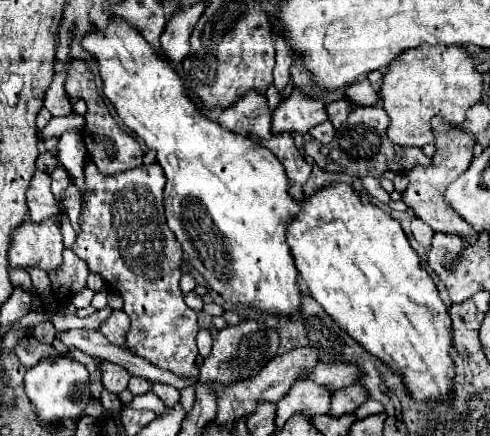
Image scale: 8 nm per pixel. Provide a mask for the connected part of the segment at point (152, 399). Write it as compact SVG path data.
M150 391L150 393L144 393L144 395L138 395L138 397L132 397L132 401L126 403L124 407L130 407L130 409L150 409L150 411L154 411L156 415L158 415L162 409L166 409L164 403L162 403L152 391Z

